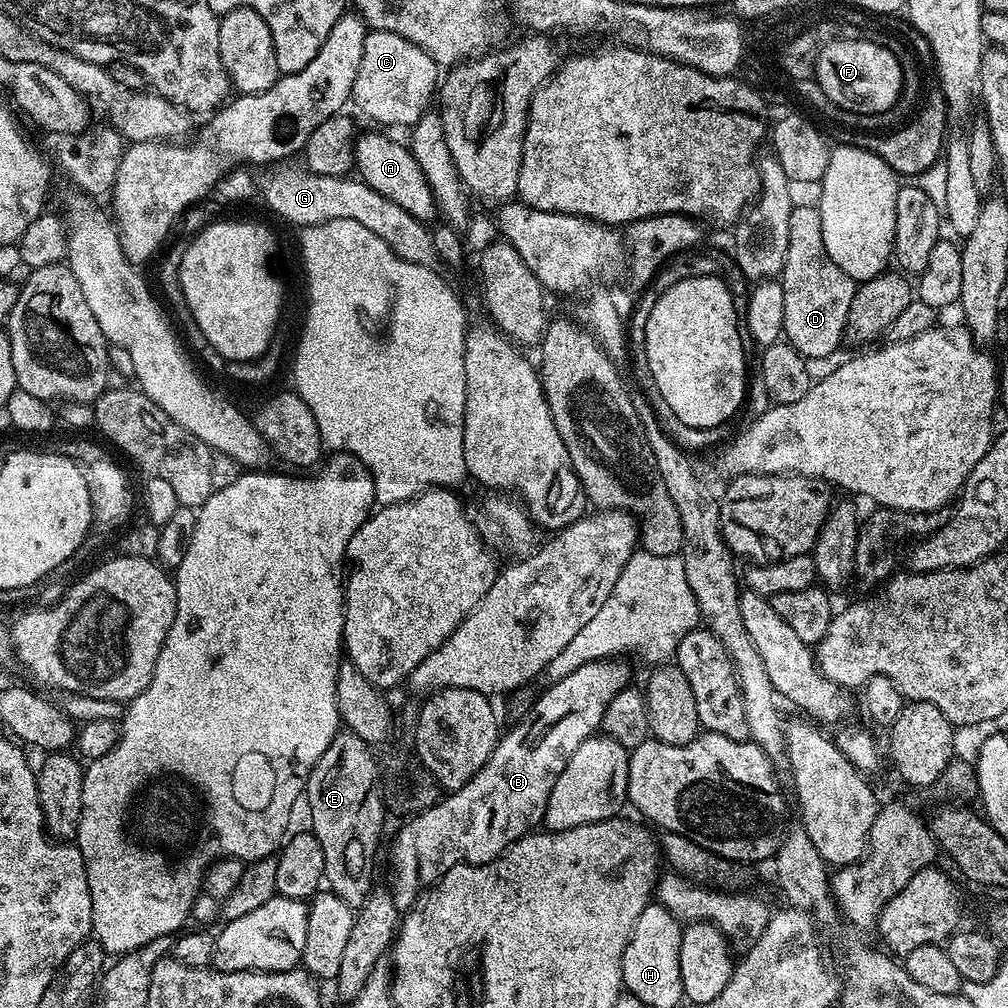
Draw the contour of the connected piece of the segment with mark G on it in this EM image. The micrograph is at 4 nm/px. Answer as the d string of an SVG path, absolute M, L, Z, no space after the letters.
M277 163L267 167L258 180L260 196L267 206L280 217L298 224L300 228L326 221L346 220L361 223L373 231L403 261L427 268L439 267L437 251L434 250L431 229L421 220L408 214L392 199L383 198L370 185L358 178L319 176L306 168L294 168L291 164Z

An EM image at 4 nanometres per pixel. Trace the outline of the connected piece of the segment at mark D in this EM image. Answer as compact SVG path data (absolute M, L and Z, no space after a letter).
M808 204L793 207L790 214L790 246L786 246L784 271L779 277L786 298L783 339L809 362L824 360L836 352L844 340L844 327L850 314L850 302L858 287L826 254L822 242L822 218L819 207Z

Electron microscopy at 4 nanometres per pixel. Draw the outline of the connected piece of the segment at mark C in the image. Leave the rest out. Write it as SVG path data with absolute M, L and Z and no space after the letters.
M369 31L366 46L362 48L362 66L358 66L358 78L354 78L351 103L357 104L376 123L373 125L393 124L396 128L405 127L404 129L407 129L416 124L423 118L425 112L429 111L431 104L428 103L431 100L433 103L438 92L436 72L438 73L438 66L434 62L434 58L430 58L430 54L426 54L426 50L422 50L422 46L414 46L414 42L410 42L398 34Z

